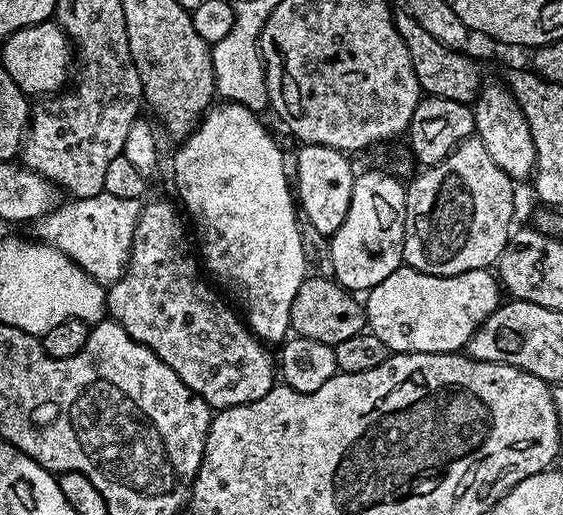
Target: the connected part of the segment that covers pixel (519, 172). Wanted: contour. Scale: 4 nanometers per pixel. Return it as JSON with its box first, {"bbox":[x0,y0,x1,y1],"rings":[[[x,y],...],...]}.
{"bbox":[472,82,536,181],"rings":[[[485,82],[478,92],[478,98],[472,107],[472,116],[476,126],[475,134],[486,145],[486,153],[494,160],[494,165],[502,169],[513,181],[520,181],[533,174],[536,165],[534,139],[530,137],[530,125],[526,125],[526,117],[514,101],[512,92],[503,82]]]}

